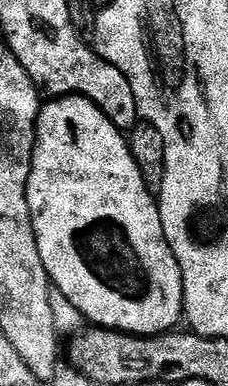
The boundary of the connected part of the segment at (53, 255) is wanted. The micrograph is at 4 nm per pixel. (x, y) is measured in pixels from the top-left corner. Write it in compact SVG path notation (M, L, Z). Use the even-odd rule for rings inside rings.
M76 95L49 99L42 104L41 113L37 116L37 142L33 152L33 166L27 183L27 207L31 211L35 239L39 243L39 259L43 259L43 267L47 271L52 288L58 289L85 317L86 322L103 329L117 329L120 333L134 333L136 337L155 337L159 333L167 333L182 324L185 312L185 292L183 291L183 271L179 271L179 263L173 254L173 248L167 243L167 235L163 235L163 219L158 198L147 187L139 167L129 150L126 134L107 119L107 115L93 101Z

